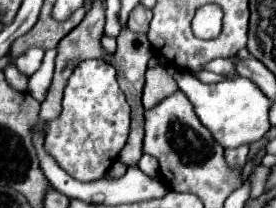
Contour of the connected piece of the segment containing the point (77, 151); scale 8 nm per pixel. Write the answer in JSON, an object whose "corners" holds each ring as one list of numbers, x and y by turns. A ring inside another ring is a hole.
{"corners":[[86,59,74,67,62,97,62,113,48,121,46,151,68,175,78,181,102,179,126,145,130,131,130,105,118,87,116,71,100,59]]}

